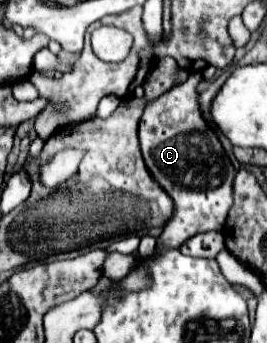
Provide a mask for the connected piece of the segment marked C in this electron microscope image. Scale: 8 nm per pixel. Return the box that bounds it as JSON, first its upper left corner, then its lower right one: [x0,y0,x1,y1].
[139,75,235,249]

